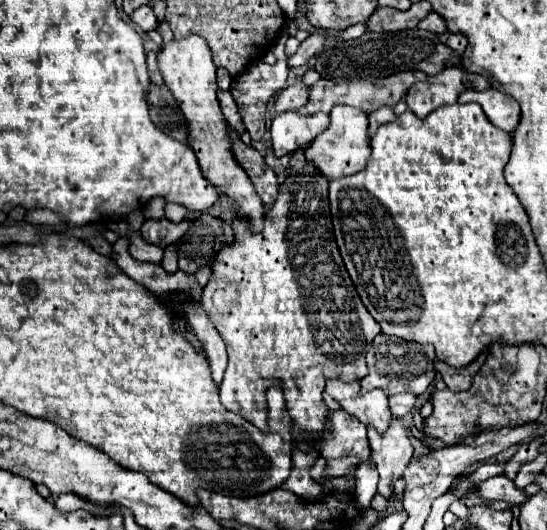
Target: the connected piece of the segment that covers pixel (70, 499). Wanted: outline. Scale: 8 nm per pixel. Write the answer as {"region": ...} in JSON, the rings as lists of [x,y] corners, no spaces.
{"region":[[[64,494],[64,496],[58,496],[56,502],[54,502],[56,510],[62,512],[62,514],[68,514],[68,512],[76,512],[76,510],[82,510],[86,508],[88,512],[96,514],[100,512],[100,508],[96,504],[88,504],[86,500],[80,500],[80,496],[72,496],[72,494]]]}

